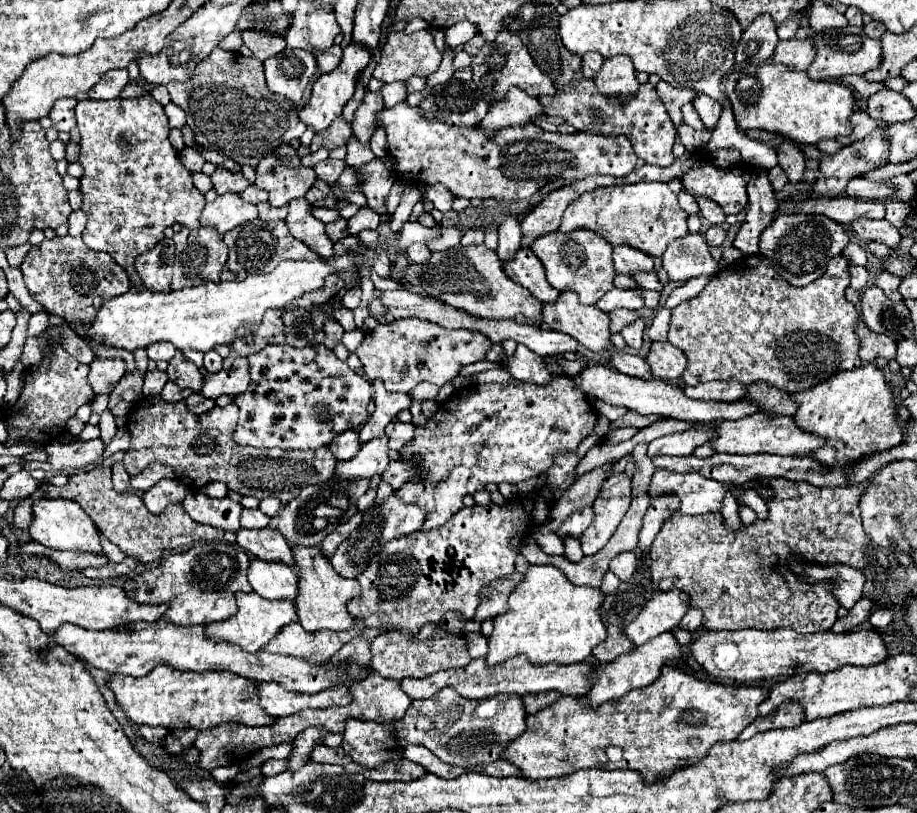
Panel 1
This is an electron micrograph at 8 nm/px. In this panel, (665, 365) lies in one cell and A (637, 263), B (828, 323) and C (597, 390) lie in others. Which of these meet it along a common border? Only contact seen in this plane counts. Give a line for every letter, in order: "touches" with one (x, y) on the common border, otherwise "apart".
A: apart
B: touches (683, 354)
C: touches (662, 379)

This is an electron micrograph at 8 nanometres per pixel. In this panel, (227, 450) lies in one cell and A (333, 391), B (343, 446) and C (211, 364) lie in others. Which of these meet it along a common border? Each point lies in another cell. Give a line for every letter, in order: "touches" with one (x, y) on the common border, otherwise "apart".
A: touches (266, 447)
B: touches (332, 453)
C: apart

